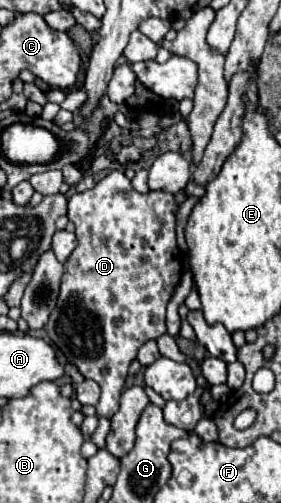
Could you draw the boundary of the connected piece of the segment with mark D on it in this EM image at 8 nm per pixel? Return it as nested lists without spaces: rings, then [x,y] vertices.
[[[122,171],[108,173],[94,189],[76,193],[68,199],[68,219],[76,225],[78,245],[64,263],[60,297],[46,323],[46,331],[66,359],[74,363],[86,379],[94,379],[102,387],[102,397],[96,405],[98,417],[112,419],[118,411],[118,399],[126,383],[128,367],[132,359],[136,359],[138,349],[146,341],[156,341],[166,333],[166,305],[182,273],[174,233],[174,211],[178,211],[178,203],[172,193],[138,193]]]

